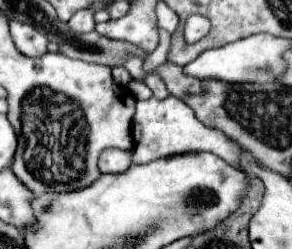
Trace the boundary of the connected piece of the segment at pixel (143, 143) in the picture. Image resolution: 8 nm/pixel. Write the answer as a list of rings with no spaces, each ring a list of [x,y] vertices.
[[[151,96],[149,100],[139,100],[139,102],[137,102],[137,112],[135,112],[135,116],[133,116],[133,140],[135,140],[133,162],[145,164],[145,162],[153,162],[153,160],[157,160],[157,158],[167,158],[167,156],[177,156],[177,154],[211,152],[211,154],[223,158],[223,160],[225,160],[227,164],[231,164],[233,168],[243,170],[243,168],[239,168],[239,162],[237,162],[241,148],[239,148],[231,138],[227,138],[221,130],[207,128],[205,124],[201,124],[201,122],[195,118],[193,110],[191,110],[183,100],[179,100],[179,98],[175,98],[175,96],[169,96],[169,98],[165,98],[165,100],[157,100],[157,98]]]

